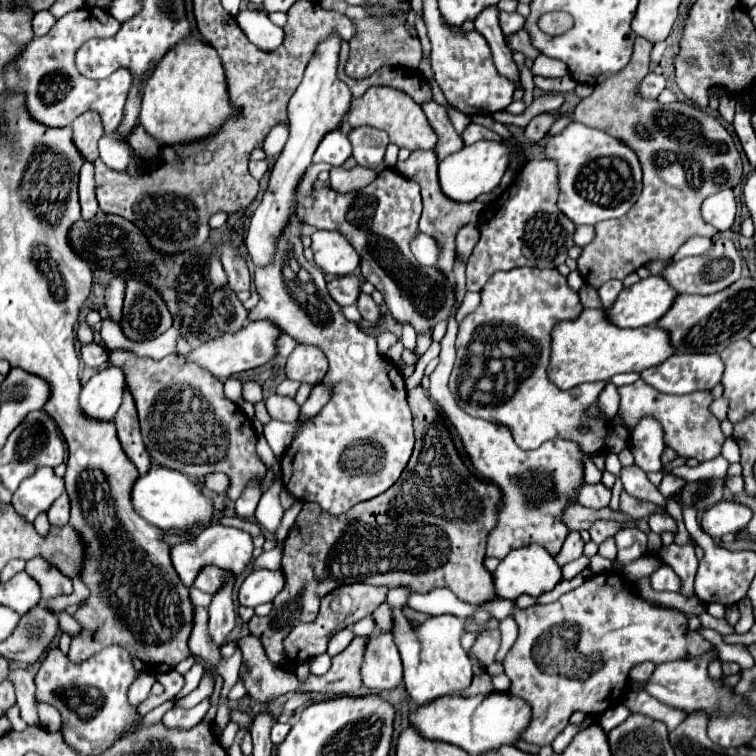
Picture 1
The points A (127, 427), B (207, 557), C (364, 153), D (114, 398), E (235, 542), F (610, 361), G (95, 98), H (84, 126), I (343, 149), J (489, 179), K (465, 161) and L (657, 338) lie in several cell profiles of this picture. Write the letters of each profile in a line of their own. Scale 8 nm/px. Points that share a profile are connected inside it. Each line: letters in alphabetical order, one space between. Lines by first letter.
A
B E
C
D
F L
G
H
I
J K

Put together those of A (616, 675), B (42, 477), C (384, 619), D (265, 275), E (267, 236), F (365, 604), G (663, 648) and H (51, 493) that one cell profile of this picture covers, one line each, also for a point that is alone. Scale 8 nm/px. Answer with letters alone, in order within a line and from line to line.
A G
B H
C
D
E
F

